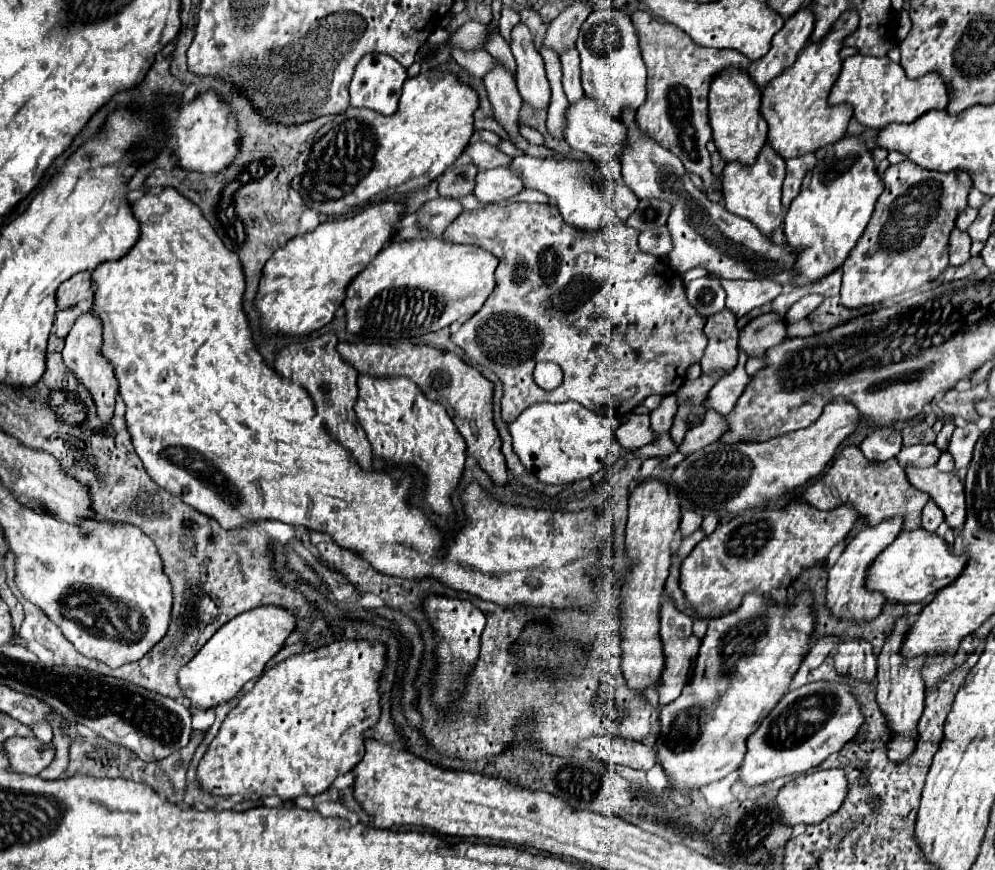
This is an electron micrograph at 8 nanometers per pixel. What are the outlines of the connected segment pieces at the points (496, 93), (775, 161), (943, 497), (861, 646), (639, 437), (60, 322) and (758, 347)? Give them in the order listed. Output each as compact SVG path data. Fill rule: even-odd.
M496 61L494 69L490 69L490 71L484 75L484 83L486 83L488 97L490 97L490 101L492 101L492 107L494 107L494 119L516 139L516 145L518 145L520 149L524 149L528 155L534 155L534 157L538 157L538 155L540 155L540 157L556 157L556 155L558 155L556 151L546 149L546 147L530 145L530 143L518 133L516 119L518 119L518 111L520 111L522 99L520 99L520 93L518 93L514 75L512 75L500 61Z
M768 143L762 147L760 157L756 157L756 163L752 163L752 167L740 167L740 163L726 163L722 173L726 209L734 215L752 221L764 235L770 237L772 231L780 227L784 219L780 203L780 189L784 175L786 175L786 161L780 159L780 155L776 155L772 147L768 147Z
M906 467L906 477L916 489L928 493L936 505L944 511L946 523L952 529L964 525L966 519L966 501L964 501L964 485L956 477L954 471L940 473L938 467Z
M848 639L836 645L834 661L840 675L872 681L876 677L876 655L868 641Z
M630 413L630 419L616 429L614 437L624 449L630 449L630 451L656 441L656 433L650 427L648 414Z
M68 307L68 309L60 309L56 311L56 319L54 319L54 329L58 337L66 337L68 331L72 329L76 317L80 315L80 307Z
M776 311L754 317L742 331L738 345L750 357L764 357L764 353L786 339L786 323L784 317Z

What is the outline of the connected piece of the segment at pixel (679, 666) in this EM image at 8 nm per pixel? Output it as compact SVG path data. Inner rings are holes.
M670 601L664 603L664 607L660 609L660 641L664 651L664 671L662 671L660 683L656 683L656 693L658 693L660 705L668 705L682 693L684 685L690 681L690 671L700 647L700 639L694 637L692 633L692 619L680 613Z

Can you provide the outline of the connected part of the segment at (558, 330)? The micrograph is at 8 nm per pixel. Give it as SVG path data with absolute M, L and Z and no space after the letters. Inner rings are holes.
M508 203L508 205L488 205L484 209L478 211L464 211L446 231L444 231L444 239L452 241L452 243L472 243L478 245L482 249L488 249L492 255L496 255L500 259L500 265L496 269L496 281L498 287L496 291L490 295L490 299L484 303L484 307L472 317L468 319L462 329L458 333L452 335L452 341L462 347L466 351L466 355L476 361L482 367L492 369L502 385L504 385L504 397L502 397L502 419L506 423L512 423L528 405L538 403L538 401L550 401L550 403L562 403L562 401L576 401L584 407L588 407L590 411L598 413L598 415L608 415L612 419L620 419L622 415L628 415L636 405L640 405L646 397L650 395L664 395L664 393L676 393L682 383L686 381L686 371L692 363L698 363L704 347L706 347L706 339L704 339L704 323L706 317L700 315L686 299L686 291L684 291L684 281L678 275L678 271L672 271L672 267L648 253L642 253L638 247L638 235L640 231L624 225L624 223L616 223L606 227L604 231L576 231L576 227L568 227L558 211L556 205L540 205L540 203ZM538 361L556 361L562 367L564 373L564 381L558 389L554 389L552 393L546 393L544 389L540 389L534 379L532 379L532 371L534 365Z

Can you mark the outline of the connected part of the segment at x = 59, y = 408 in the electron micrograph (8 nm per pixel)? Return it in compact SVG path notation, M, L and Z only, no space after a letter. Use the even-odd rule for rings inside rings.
M52 391L52 411L56 411L64 423L84 423L86 419L84 405L80 405L76 395L64 391Z

